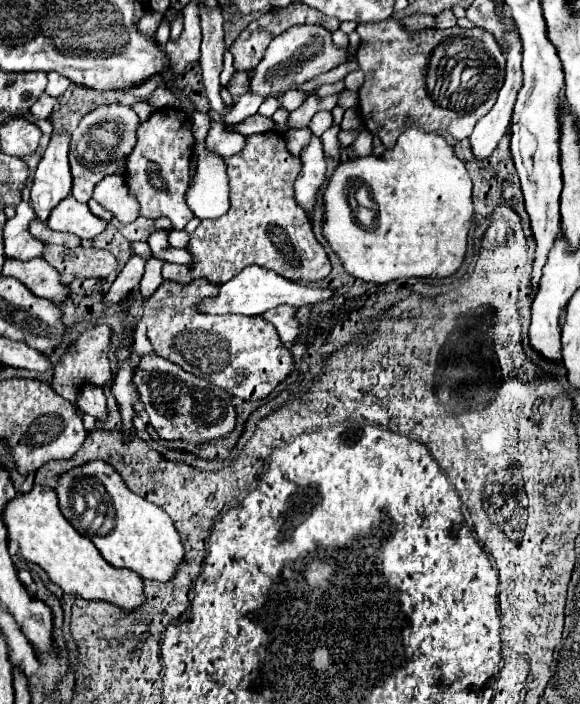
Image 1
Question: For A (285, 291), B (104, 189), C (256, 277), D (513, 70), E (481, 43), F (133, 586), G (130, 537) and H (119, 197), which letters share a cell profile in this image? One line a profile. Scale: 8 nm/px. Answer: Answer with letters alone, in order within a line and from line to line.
A C
B H
D
E
F
G

